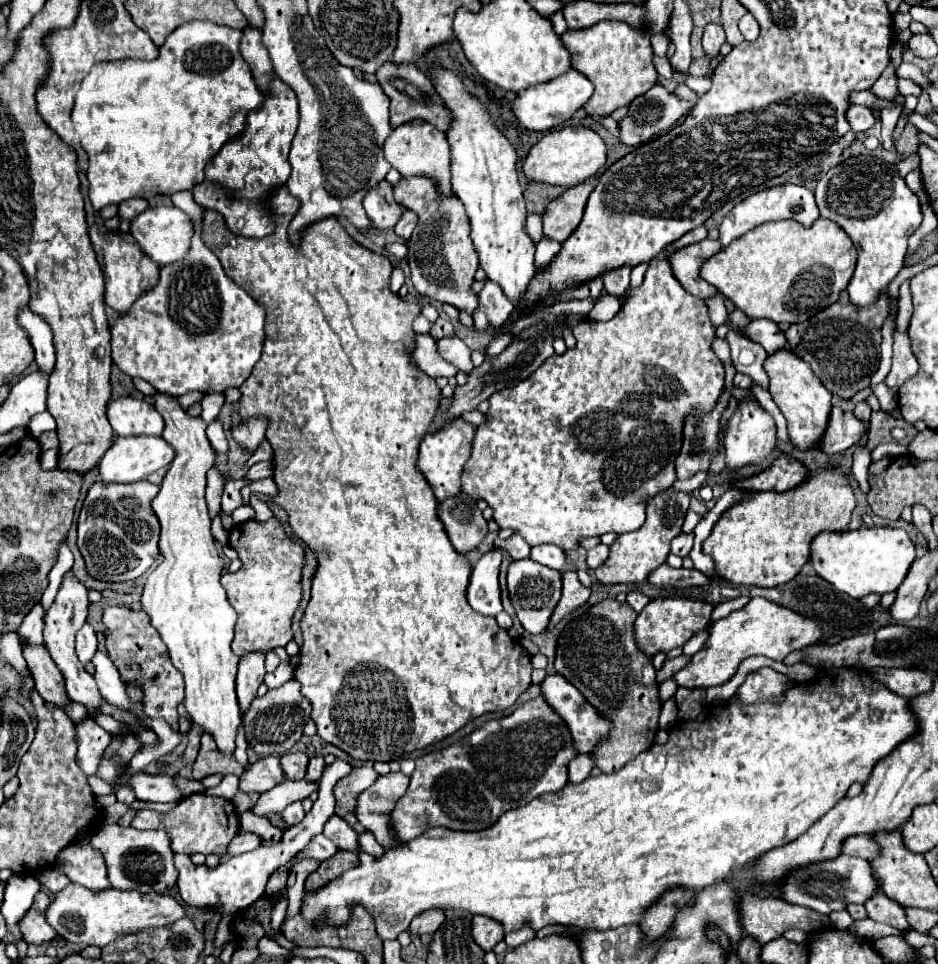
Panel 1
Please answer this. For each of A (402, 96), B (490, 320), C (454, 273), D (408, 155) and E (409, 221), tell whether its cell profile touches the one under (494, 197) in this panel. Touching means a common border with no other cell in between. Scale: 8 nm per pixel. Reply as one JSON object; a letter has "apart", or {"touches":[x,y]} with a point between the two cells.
{"A":{"touches":[443,105]},"B":{"touches":[502,289]},"C":{"touches":[470,227]},"D":{"touches":[450,162]},"E":"apart"}

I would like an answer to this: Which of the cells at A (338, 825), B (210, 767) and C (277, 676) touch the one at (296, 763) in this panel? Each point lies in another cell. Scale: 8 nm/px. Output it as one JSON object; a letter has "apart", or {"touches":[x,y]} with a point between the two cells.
{"A":"apart","B":"apart","C":"apart"}

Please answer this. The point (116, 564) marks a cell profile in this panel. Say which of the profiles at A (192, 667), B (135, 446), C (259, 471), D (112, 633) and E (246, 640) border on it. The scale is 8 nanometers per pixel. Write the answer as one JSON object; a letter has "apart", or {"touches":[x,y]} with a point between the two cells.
{"A":{"touches":[157,518]},"B":{"touches":[120,482]},"C":"apart","D":"apart","E":"apart"}

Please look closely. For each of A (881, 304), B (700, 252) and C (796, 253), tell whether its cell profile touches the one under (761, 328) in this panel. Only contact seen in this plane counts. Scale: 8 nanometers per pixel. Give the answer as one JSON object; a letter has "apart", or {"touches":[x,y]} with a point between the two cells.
{"A":{"touches":[785,338]},"B":"apart","C":{"touches":[764,319]}}

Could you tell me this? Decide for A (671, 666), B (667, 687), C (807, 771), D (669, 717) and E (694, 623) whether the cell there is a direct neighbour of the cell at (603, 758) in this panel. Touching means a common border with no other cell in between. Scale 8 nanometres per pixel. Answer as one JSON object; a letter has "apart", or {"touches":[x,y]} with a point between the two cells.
{"A":{"touches":[655,678]},"B":{"touches":[658,695]},"C":{"touches":[622,766]},"D":{"touches":[659,715]},"E":{"touches":[635,641]}}

